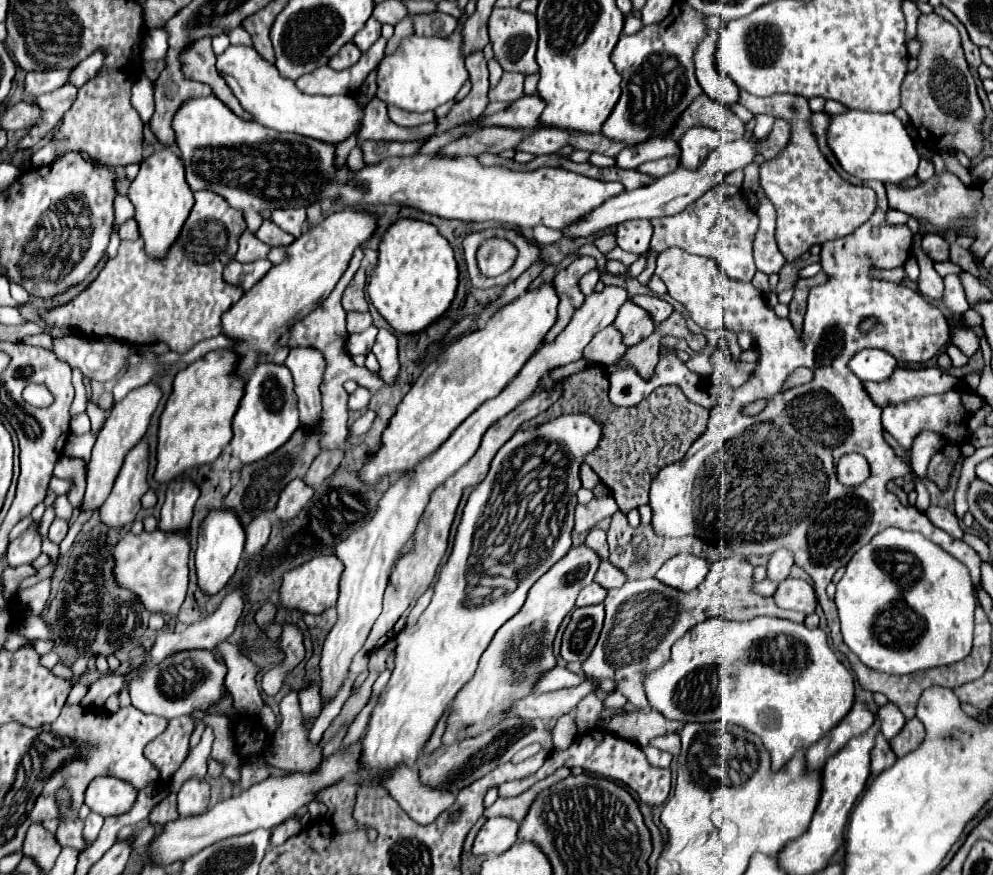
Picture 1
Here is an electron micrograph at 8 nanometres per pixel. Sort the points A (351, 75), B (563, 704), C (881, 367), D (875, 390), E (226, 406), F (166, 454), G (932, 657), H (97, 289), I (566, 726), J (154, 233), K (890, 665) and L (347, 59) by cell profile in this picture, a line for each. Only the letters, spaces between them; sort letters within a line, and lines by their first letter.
A
B
C
D
E F
G K
H
I
J
L

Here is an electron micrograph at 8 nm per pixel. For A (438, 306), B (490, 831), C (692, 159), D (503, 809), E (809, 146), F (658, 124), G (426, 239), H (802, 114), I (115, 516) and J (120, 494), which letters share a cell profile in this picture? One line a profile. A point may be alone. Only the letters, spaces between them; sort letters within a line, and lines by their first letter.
A G
B
C
D
E H
F
I J

